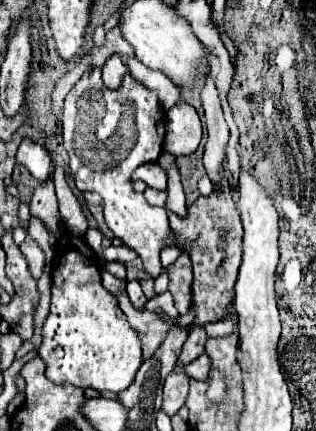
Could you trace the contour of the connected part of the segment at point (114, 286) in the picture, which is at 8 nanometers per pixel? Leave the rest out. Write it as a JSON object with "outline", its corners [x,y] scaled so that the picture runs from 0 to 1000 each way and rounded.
{"outline":[[[323,626],[323,650],[329,650],[329,664],[367,687],[380,673],[392,673],[392,664],[399,664],[399,654],[386,654],[386,650],[373,650],[367,640],[354,640],[348,631],[335,631],[335,626]]]}

